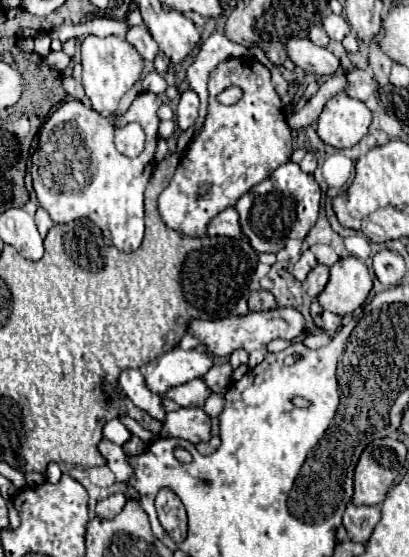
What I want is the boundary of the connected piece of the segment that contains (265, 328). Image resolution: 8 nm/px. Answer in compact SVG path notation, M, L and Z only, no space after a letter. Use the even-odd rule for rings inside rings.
M274 309L274 311L260 311L260 313L246 313L244 317L236 317L236 313L232 317L226 319L218 319L218 321L192 321L192 325L188 327L188 333L196 335L208 349L212 355L230 355L234 349L244 347L250 353L250 365L258 365L264 355L266 355L266 345L274 339L286 339L286 341L294 341L298 335L304 333L304 319L300 315L300 311L296 309Z

